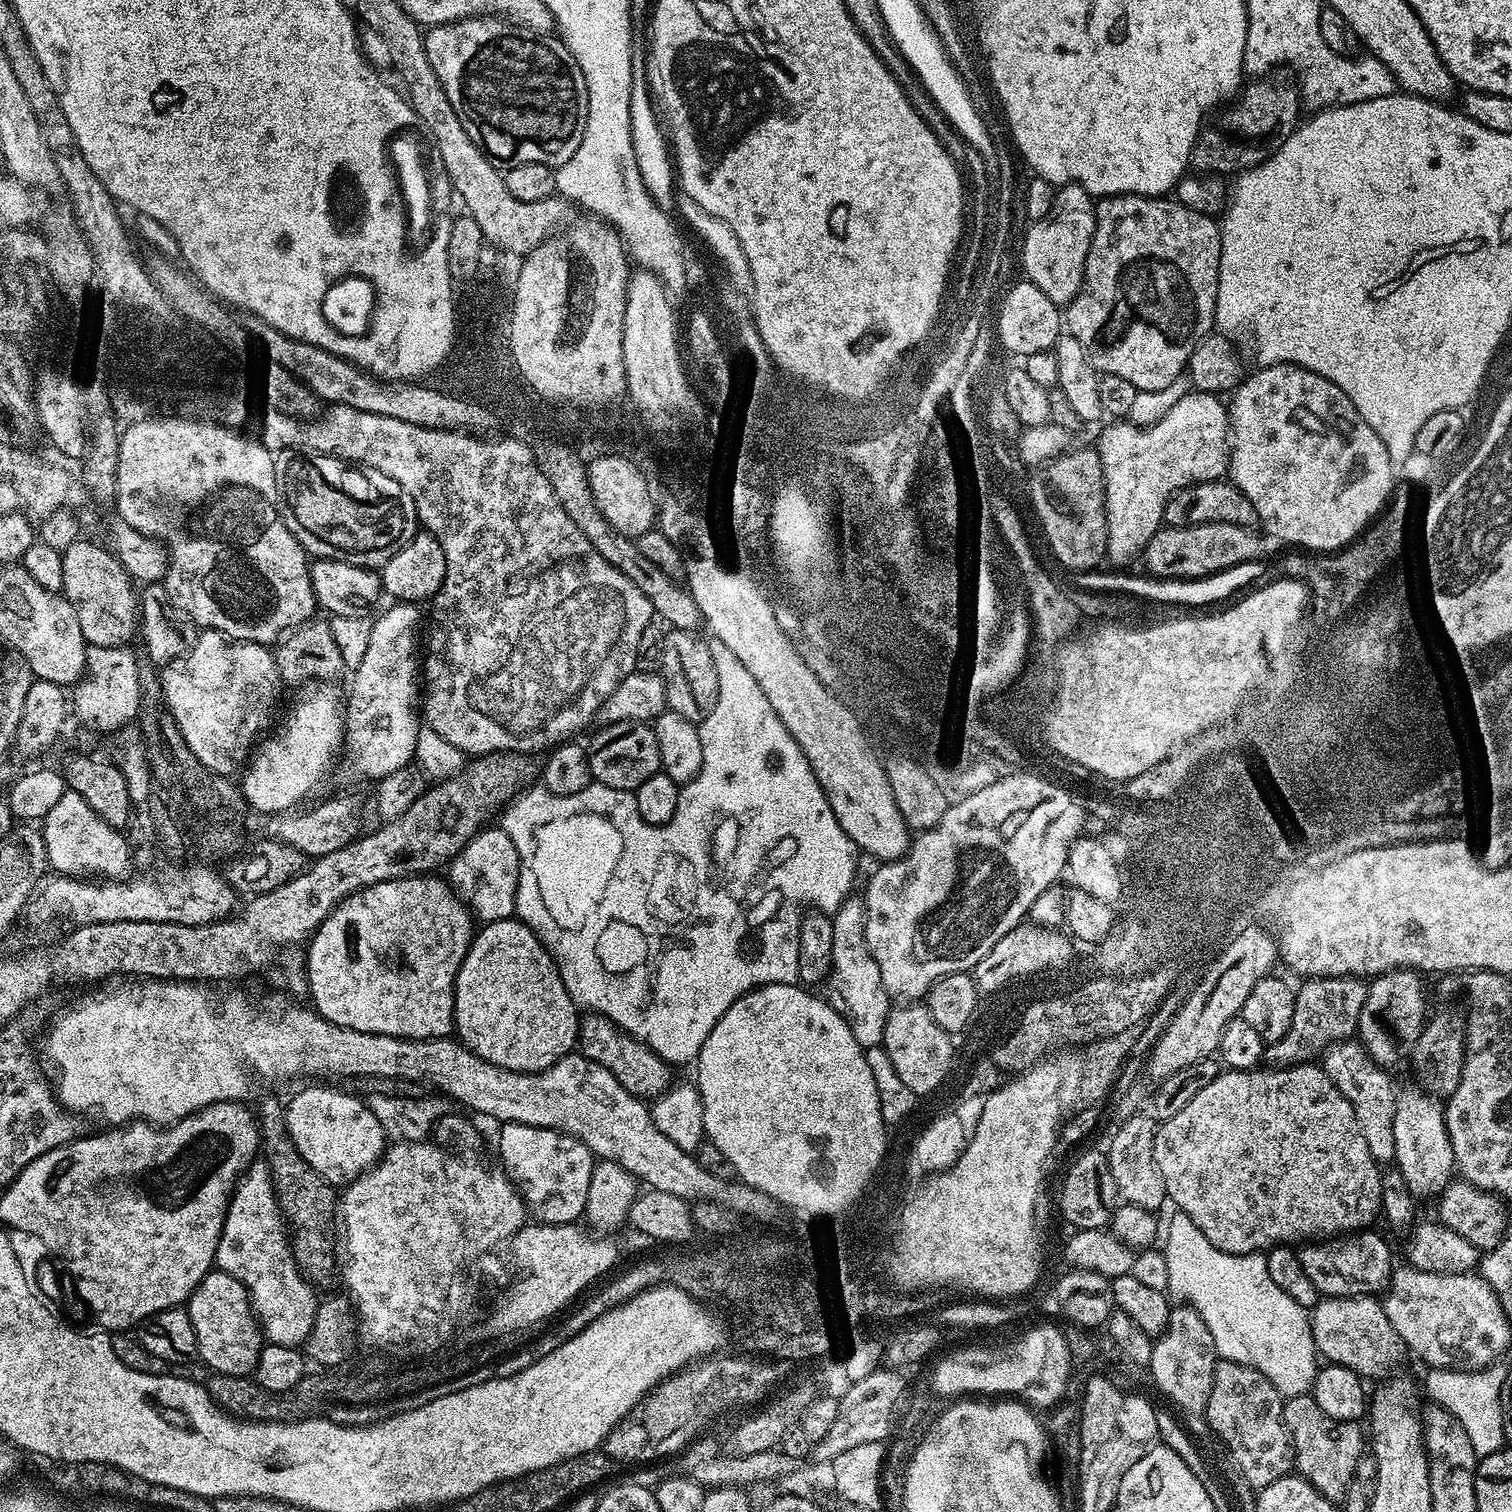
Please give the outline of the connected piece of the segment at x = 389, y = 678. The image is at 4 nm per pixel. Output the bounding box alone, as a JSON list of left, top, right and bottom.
[342,602,422,782]

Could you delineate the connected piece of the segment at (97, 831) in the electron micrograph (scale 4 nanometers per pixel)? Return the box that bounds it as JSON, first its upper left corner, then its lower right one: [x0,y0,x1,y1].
[42,790,130,881]

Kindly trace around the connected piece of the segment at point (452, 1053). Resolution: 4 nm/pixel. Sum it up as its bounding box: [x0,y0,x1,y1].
[42,978,782,1224]

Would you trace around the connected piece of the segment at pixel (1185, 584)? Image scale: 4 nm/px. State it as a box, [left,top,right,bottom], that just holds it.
[1077,565,1256,606]

